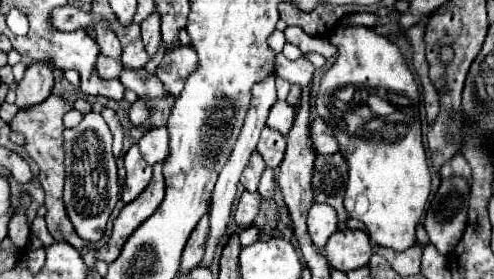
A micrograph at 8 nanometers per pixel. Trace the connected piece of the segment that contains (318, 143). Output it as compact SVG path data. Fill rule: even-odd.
M315 118L309 124L309 140L311 140L315 154L335 154L339 148L335 138L331 136L331 132L327 130L327 126L321 118Z

